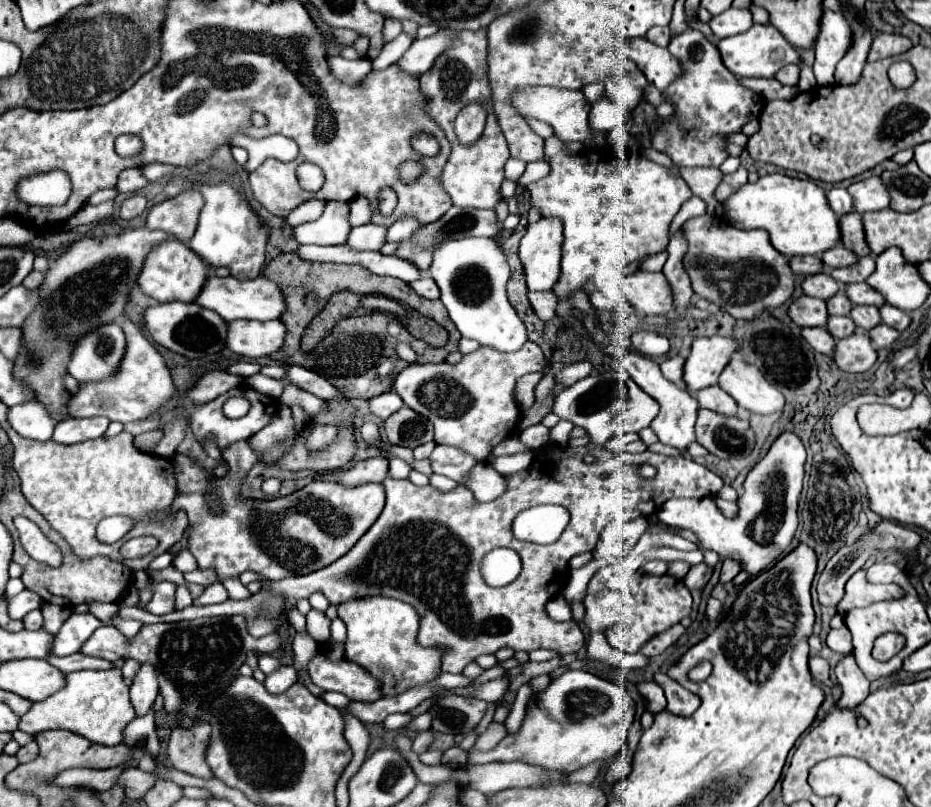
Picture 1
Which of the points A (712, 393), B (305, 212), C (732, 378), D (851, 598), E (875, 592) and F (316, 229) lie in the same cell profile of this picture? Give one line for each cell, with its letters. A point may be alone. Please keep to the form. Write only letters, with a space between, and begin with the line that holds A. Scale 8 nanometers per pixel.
A
B
C
D E
F

